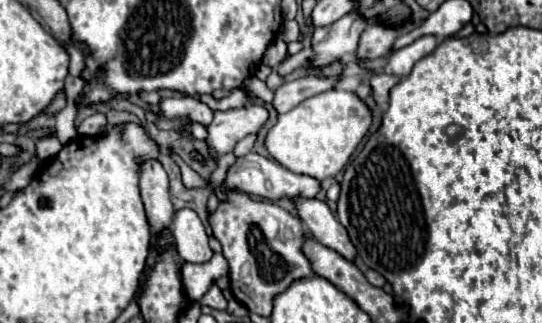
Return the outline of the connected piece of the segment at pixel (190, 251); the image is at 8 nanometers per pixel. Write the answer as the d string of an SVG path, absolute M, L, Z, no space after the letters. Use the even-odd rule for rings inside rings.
M182 208L176 212L172 222L172 236L176 242L176 250L184 262L202 264L212 258L208 234L194 210Z

